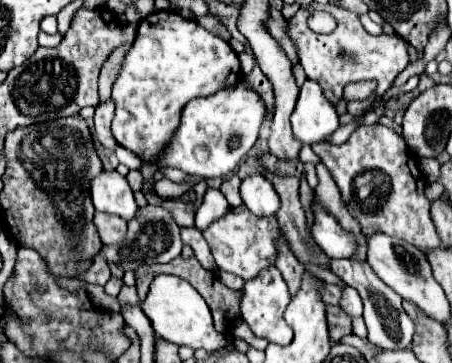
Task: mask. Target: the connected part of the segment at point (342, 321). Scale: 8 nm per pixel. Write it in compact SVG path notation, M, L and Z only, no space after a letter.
M327 306L327 324L333 342L339 342L343 336L351 334L351 320L339 306Z

